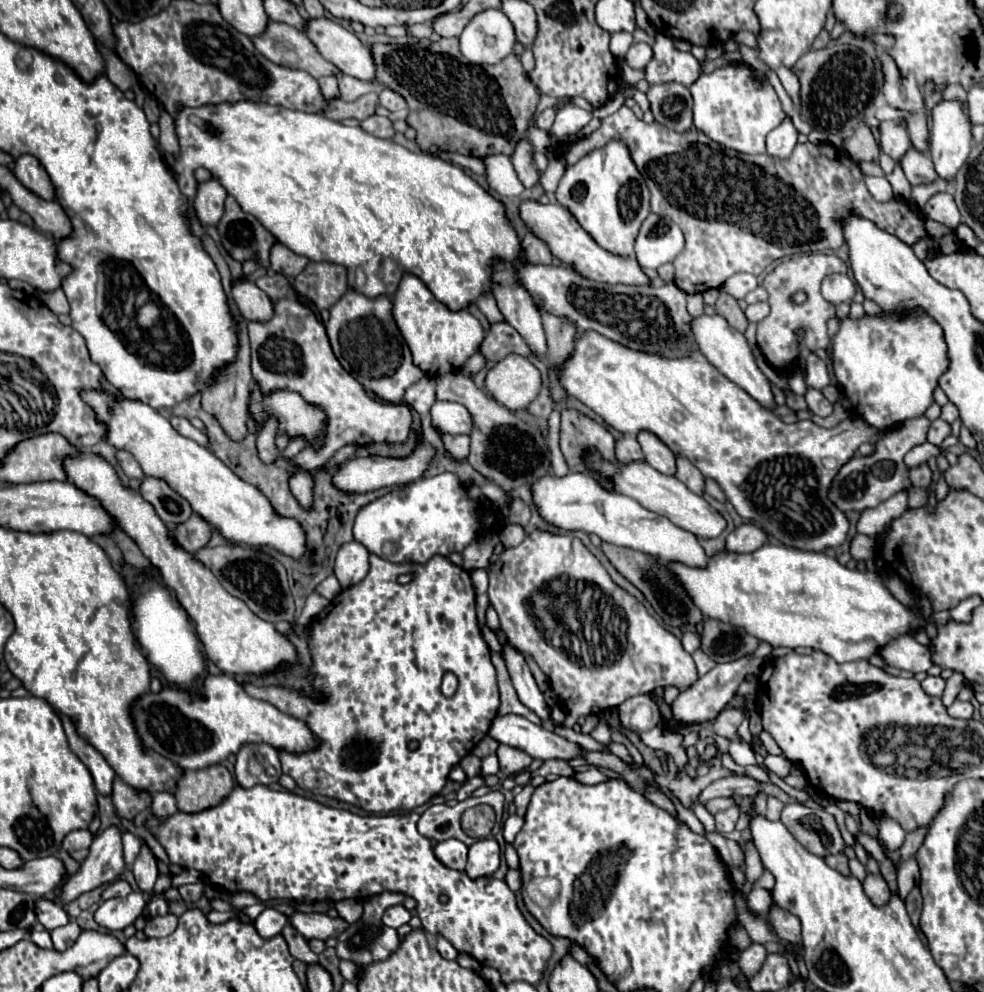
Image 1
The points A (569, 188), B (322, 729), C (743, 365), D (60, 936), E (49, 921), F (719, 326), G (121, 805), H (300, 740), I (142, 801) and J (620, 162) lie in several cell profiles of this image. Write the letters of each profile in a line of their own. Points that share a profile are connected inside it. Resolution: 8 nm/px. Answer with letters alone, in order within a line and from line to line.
A J
B
C F
D
E
G I
H

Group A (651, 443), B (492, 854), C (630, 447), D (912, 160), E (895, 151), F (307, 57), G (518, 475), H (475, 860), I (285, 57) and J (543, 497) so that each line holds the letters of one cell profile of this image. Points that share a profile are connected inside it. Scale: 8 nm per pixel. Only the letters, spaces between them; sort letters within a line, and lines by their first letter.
A
B H
C
D
E
F I
G
J

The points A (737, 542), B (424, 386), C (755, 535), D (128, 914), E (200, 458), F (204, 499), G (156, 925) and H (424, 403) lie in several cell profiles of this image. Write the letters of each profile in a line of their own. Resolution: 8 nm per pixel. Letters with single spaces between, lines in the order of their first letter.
A C
B H
D
E F
G

